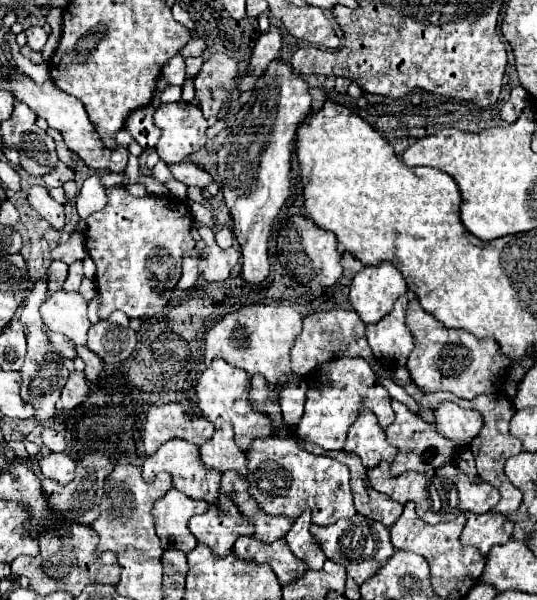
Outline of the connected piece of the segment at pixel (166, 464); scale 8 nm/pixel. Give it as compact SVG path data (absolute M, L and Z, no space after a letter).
M171 438L171 440L167 440L155 454L151 454L151 456L145 458L145 464L143 464L143 478L145 478L147 482L151 482L151 480L155 478L155 474L159 474L159 472L163 472L163 470L171 474L173 486L175 486L177 490L189 494L191 498L205 500L205 502L209 502L209 504L217 502L221 472L205 468L205 464L203 464L201 458L199 458L199 448L193 446L191 442L181 440L181 438Z

